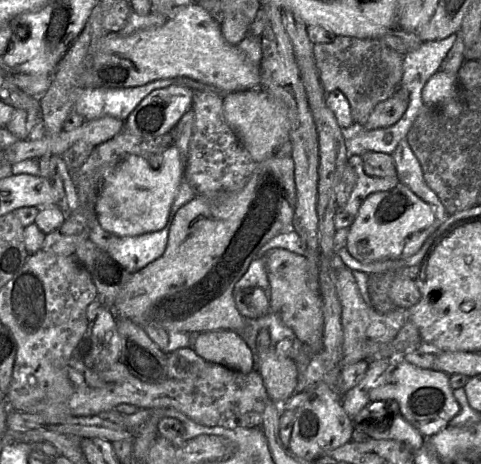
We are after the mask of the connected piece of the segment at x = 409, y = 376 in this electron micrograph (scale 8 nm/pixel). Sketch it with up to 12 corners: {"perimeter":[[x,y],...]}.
{"perimeter":[[395,355],[370,401],[393,400],[426,439],[459,413],[449,375]]}

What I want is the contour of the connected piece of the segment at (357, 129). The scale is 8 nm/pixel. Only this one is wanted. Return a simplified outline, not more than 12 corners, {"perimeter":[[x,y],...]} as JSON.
{"perimeter":[[407,97],[379,102],[364,125],[343,128],[345,140],[398,122],[408,107]]}

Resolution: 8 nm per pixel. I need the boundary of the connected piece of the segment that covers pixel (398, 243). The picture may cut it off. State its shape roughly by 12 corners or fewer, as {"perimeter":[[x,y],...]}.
{"perimeter":[[409,187],[369,195],[345,249],[402,260],[440,226]]}

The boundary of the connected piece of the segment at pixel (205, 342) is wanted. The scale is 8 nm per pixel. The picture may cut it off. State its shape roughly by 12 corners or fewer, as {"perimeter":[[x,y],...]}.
{"perimeter":[[234,331],[199,333],[193,348],[207,362],[245,374],[252,350]]}

